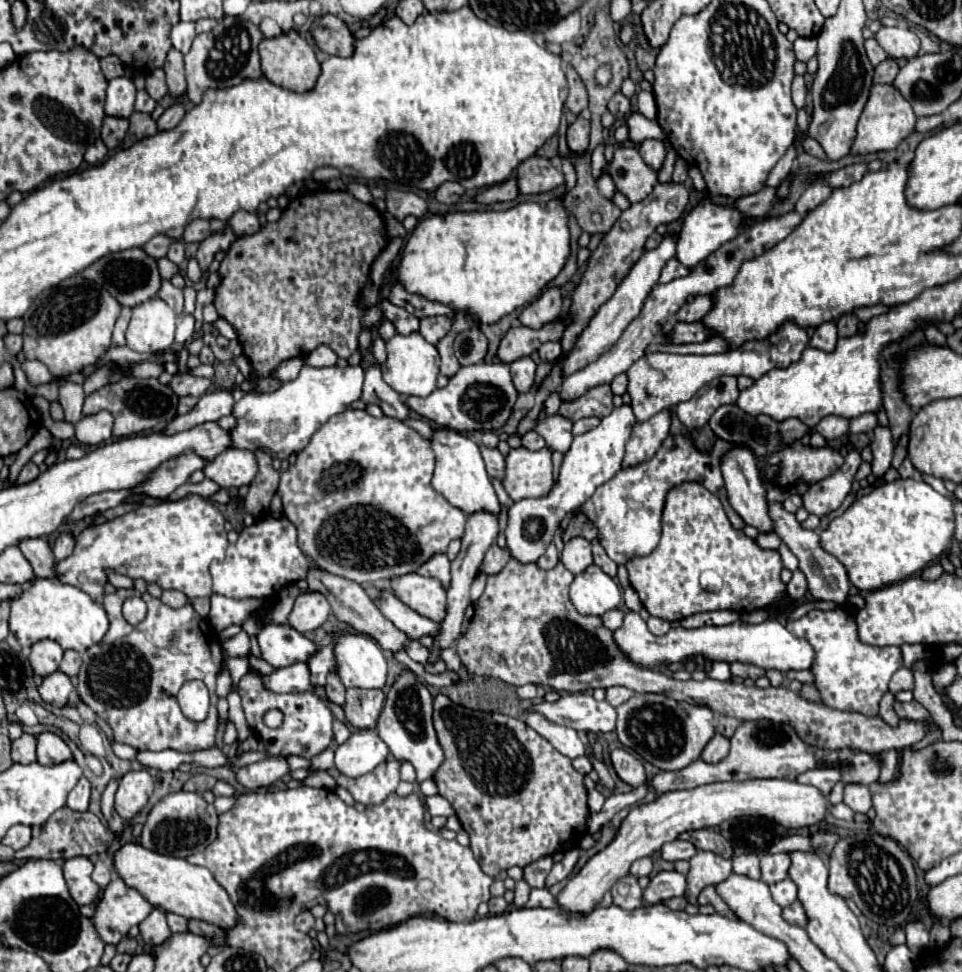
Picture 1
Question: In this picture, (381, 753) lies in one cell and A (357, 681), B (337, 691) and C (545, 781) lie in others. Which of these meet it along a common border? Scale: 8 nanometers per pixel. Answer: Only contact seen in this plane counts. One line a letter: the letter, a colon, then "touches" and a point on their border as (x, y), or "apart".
A: apart
B: apart
C: apart

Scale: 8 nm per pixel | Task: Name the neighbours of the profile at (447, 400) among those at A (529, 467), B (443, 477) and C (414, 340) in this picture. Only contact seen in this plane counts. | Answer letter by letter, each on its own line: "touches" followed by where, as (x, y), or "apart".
A: apart
B: touches (453, 429)
C: touches (423, 396)

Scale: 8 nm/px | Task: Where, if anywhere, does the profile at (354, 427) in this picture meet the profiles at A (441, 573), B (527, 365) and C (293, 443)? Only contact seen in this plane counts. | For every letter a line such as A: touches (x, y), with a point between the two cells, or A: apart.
A: touches (429, 559)
B: apart
C: touches (320, 428)

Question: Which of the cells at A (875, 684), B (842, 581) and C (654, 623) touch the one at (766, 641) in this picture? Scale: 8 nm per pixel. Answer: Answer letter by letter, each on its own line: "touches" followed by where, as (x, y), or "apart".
A: touches (802, 639)
B: apart
C: touches (656, 634)

